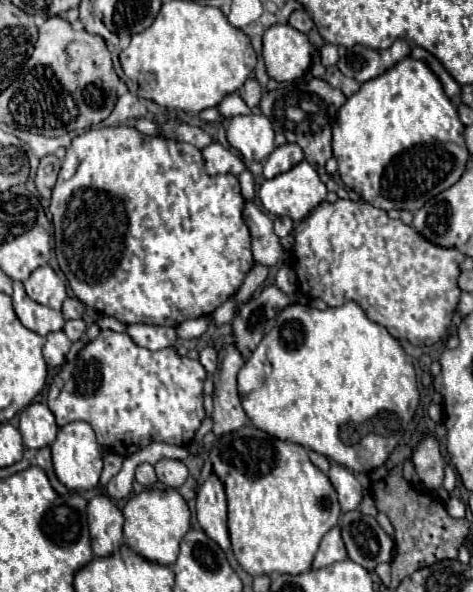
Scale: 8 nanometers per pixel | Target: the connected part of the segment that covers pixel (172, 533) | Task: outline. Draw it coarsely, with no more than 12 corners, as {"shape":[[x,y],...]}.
{"shape":[[173,489],[131,497],[125,543],[173,565],[189,531],[189,507]]}

